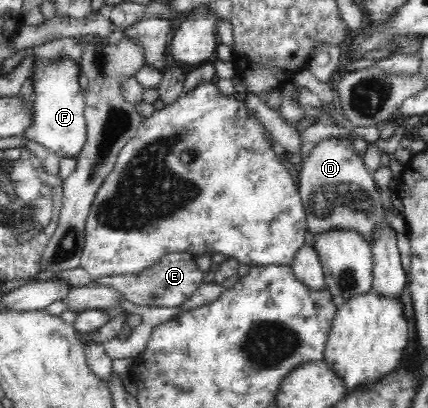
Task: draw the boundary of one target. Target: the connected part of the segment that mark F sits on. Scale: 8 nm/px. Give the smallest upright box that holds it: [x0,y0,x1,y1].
[23,59,87,159]

